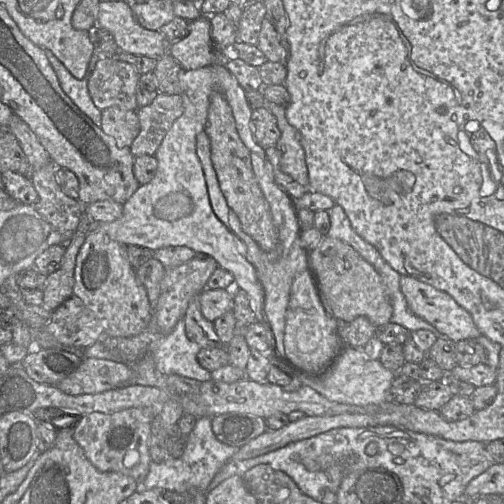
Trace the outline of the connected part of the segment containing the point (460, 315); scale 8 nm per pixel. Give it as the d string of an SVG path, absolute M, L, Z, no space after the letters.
M402 275L400 277L400 290L406 299L409 310L417 317L430 323L441 335L448 339L457 342L475 340L481 336L470 313L462 308L449 294L416 278Z

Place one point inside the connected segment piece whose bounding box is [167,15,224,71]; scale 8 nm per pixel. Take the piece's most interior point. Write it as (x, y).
(196, 50)

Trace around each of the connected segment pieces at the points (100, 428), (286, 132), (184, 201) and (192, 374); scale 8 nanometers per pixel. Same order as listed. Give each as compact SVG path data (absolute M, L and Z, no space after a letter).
M129 408L114 413L93 412L79 419L73 428L73 437L99 471L119 472L141 485L152 461L148 442L153 418L154 412L149 408Z
M266 103L269 111L276 117L280 137L276 144L280 169L303 186L309 186L305 152L297 130L286 119L286 108L274 103Z
M182 91L184 111L172 124L161 145L155 153L157 171L154 178L147 184L140 185L135 193L124 203L122 216L112 222L89 222L87 232L101 232L111 240L124 246L136 245L156 251L168 246L186 246L196 253L202 252L215 259L220 267L230 272L235 281L234 288L244 290L250 297L252 308L256 314L256 321L265 322L264 313L265 293L257 277L254 266L248 261L235 234L228 229L215 215L207 189L205 175L196 152L197 114L191 101Z
M180 319L171 333L155 337L148 347L148 352L162 374L207 382L212 376L211 372L198 362L197 356L201 349L196 342L188 338L184 319Z

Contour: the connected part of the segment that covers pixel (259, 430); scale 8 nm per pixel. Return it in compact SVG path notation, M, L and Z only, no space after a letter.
M237 413L216 415L211 422L212 430L220 442L238 448L268 430L265 419Z

